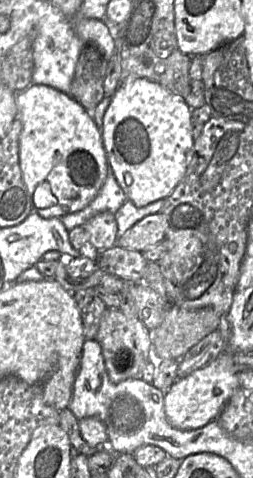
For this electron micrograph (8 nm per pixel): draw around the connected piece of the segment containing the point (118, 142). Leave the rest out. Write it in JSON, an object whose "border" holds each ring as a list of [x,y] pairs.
{"border":[[[128,78],[120,83],[111,96],[104,114],[101,135],[108,157],[109,171],[115,176],[127,199],[144,207],[167,198],[184,177],[195,139],[191,133],[192,108],[182,96],[145,78]]]}

